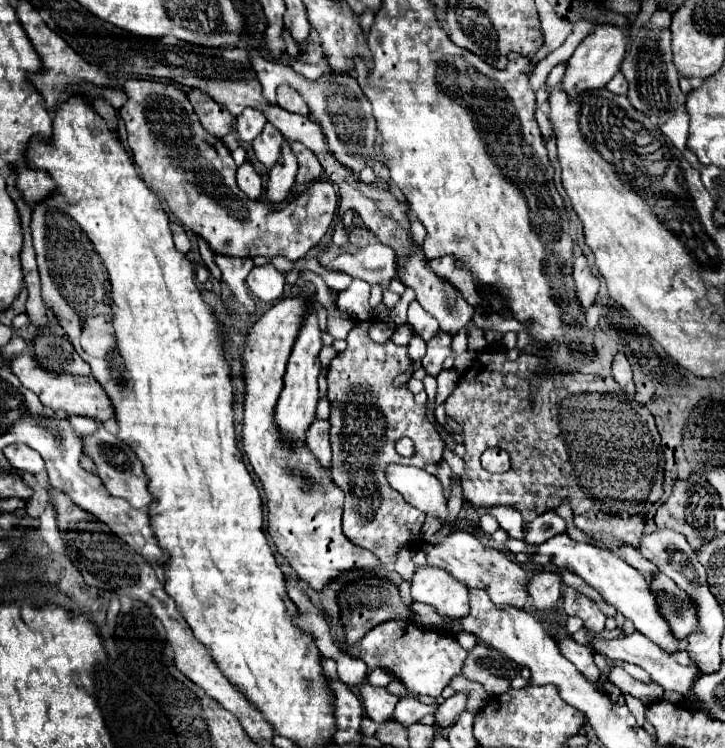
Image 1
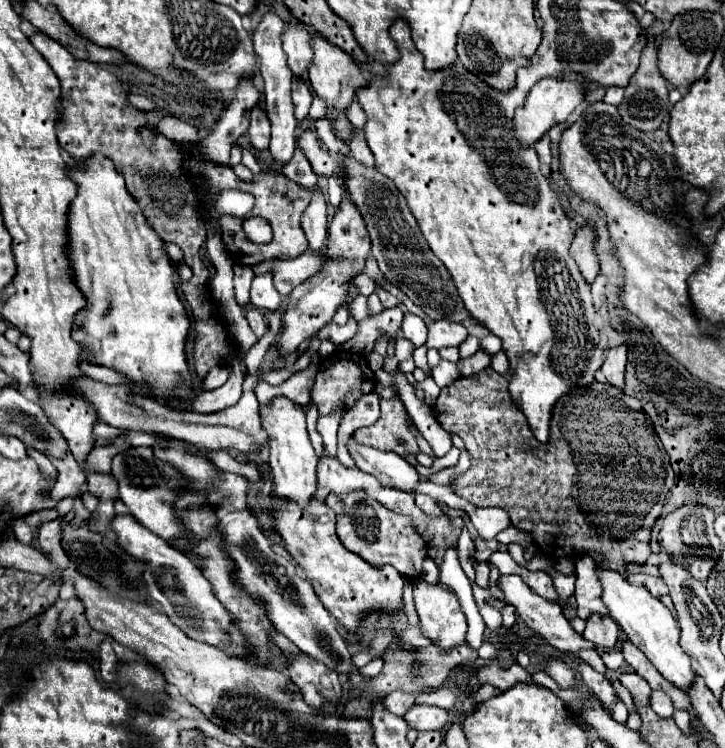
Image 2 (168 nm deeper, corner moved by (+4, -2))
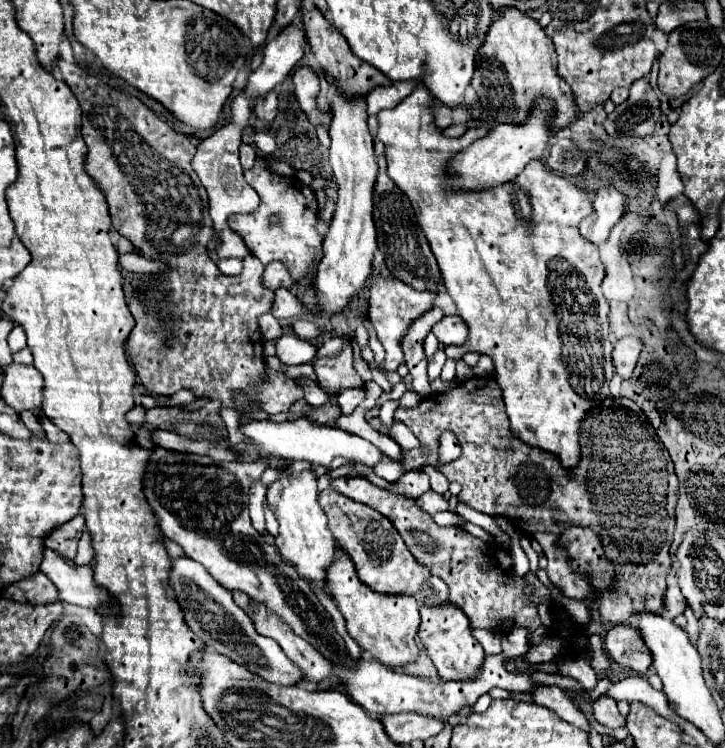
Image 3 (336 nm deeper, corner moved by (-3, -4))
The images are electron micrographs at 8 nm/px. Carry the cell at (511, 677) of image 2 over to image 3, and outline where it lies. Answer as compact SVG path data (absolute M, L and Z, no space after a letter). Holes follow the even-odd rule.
M534 685L528 695L532 695L532 699L542 705L552 709L556 715L560 715L564 721L588 731L588 721L584 717L584 713L572 703L572 699L560 689L560 687L552 687L552 685Z

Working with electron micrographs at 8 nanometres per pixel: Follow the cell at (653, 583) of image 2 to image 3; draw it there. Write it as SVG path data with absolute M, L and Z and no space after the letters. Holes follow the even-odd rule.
M668 587L666 595L664 595L664 605L662 605L664 607L662 609L664 617L674 619L676 615L680 615L684 611L684 605L686 605L686 601L684 601L684 595L680 593L680 589L678 587Z

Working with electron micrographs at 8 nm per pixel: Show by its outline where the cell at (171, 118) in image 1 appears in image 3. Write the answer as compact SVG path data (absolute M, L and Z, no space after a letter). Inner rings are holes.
M260 157L254 169L246 171L246 181L260 193L260 207L256 213L241 217L234 214L228 218L228 225L246 243L248 251L258 257L264 265L270 261L282 261L292 273L294 283L306 275L314 261L322 257L322 237L316 233L316 197L310 187L298 183L294 177L280 177L266 169L266 161Z

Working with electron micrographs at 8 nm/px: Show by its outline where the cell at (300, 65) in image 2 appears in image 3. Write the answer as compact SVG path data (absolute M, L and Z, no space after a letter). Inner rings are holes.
M298 67L294 73L294 95L300 109L308 115L312 125L330 125L330 113L316 109L316 95L320 91L318 73L312 67Z

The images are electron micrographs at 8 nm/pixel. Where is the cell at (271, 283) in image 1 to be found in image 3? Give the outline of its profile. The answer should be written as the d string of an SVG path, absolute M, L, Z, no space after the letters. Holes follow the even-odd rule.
M276 289L274 291L274 303L272 303L272 315L276 319L290 319L300 313L300 303L296 295L290 289Z

